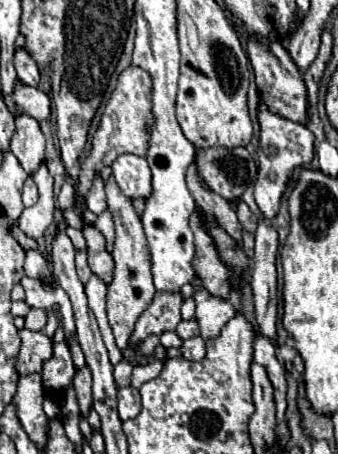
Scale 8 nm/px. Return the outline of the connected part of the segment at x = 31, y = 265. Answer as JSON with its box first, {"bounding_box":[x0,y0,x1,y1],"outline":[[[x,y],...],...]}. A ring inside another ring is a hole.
{"bounding_box":[24,250,51,280],"outline":[[[27,250],[25,254],[24,271],[28,277],[40,280],[51,278],[51,272],[40,252]]]}

